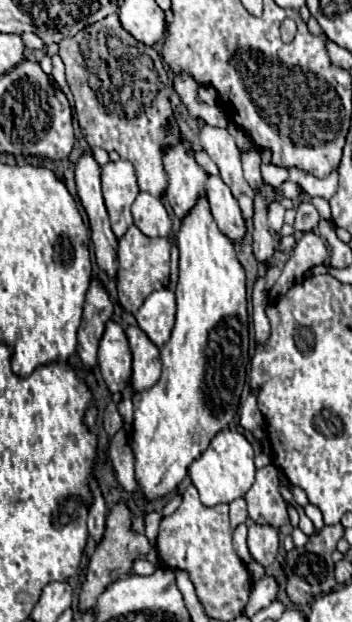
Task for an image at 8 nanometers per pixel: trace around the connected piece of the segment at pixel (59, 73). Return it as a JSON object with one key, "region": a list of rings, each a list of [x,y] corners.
{"region":[[[55,54],[54,56],[52,56],[51,59],[53,64],[52,76],[54,77],[56,82],[59,84],[61,90],[66,94],[66,97],[68,98],[68,101],[70,102],[72,117],[74,118],[76,115],[75,103],[74,103],[73,95],[71,94],[69,86],[66,82],[64,64],[58,54]]]}

